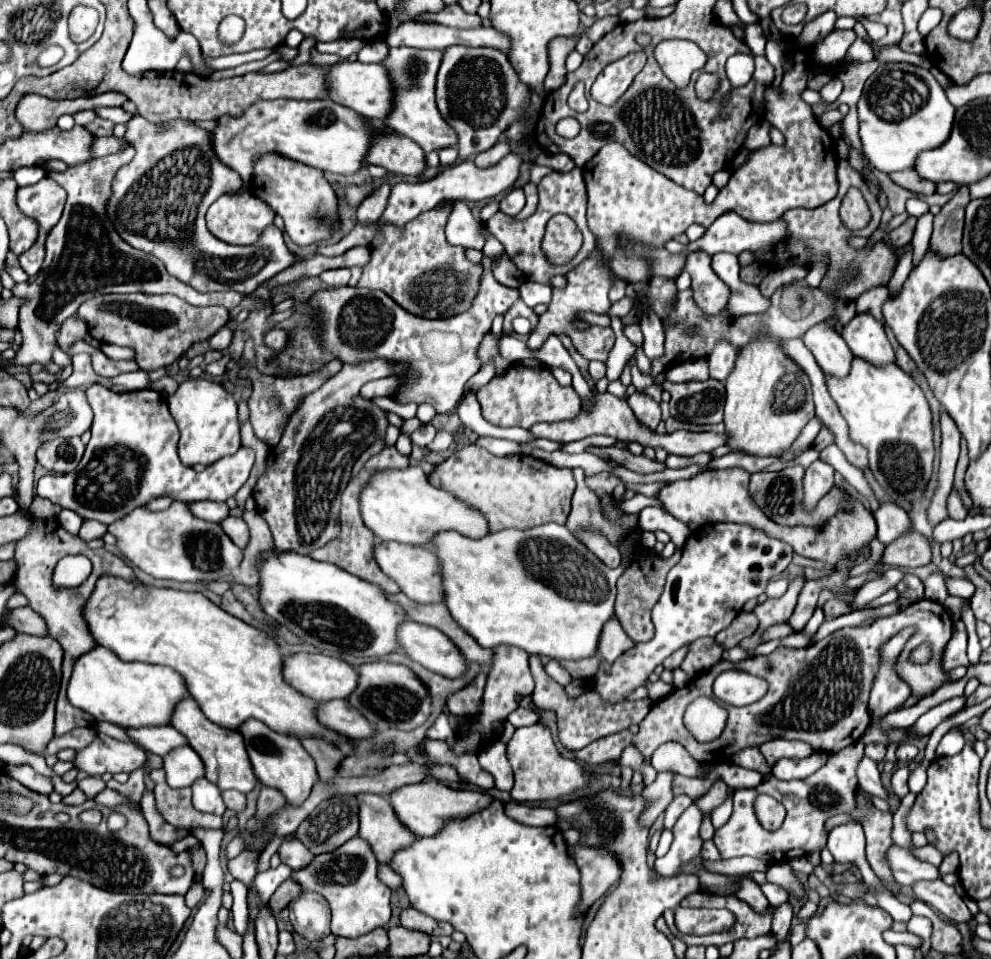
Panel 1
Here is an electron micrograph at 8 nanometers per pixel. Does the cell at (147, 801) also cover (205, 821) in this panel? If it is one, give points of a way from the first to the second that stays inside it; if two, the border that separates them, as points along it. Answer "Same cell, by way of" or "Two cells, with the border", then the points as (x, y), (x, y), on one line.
Two cells, with the border (152, 792), (155, 807), (161, 814), (161, 817), (163, 817), (163, 820), (170, 826), (173, 826), (174, 830), (184, 835)

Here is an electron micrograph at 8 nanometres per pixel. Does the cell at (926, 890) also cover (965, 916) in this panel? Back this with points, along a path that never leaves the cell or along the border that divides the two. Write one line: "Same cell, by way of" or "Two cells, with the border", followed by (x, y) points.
Same cell, by way of (944, 902)

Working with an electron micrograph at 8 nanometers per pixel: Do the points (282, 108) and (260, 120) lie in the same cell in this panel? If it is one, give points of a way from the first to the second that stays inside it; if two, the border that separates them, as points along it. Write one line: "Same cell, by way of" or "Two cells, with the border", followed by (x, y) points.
Same cell, by way of (271, 113)

